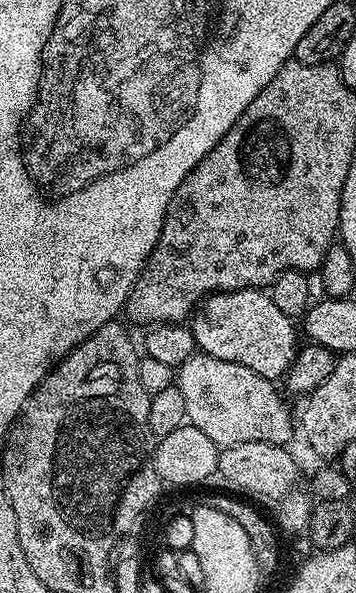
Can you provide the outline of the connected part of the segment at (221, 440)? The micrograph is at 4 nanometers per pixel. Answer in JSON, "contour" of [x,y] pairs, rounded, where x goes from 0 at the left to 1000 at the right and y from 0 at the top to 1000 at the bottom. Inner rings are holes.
{"contour":[[[551,594],[497,622],[494,651],[511,658],[520,673],[525,710],[567,725],[610,754],[708,744],[812,747],[820,702],[787,669],[789,656],[775,656],[767,642],[713,631],[691,617]]]}

